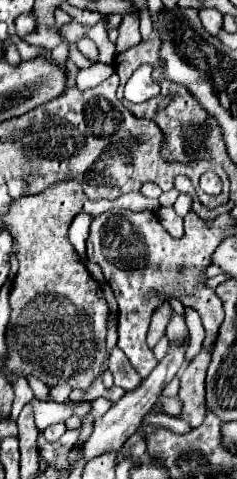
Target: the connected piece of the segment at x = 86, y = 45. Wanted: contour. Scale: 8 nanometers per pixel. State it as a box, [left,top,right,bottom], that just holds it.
[77,38,97,60]

